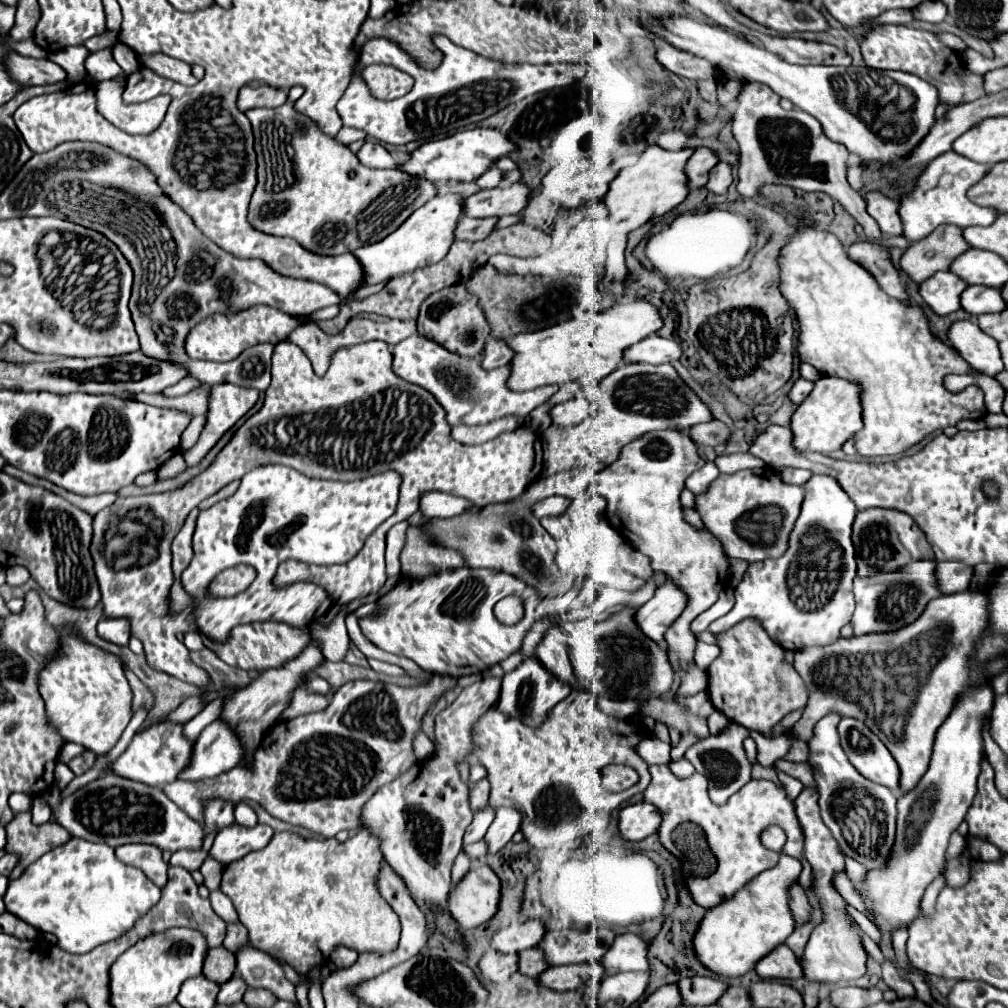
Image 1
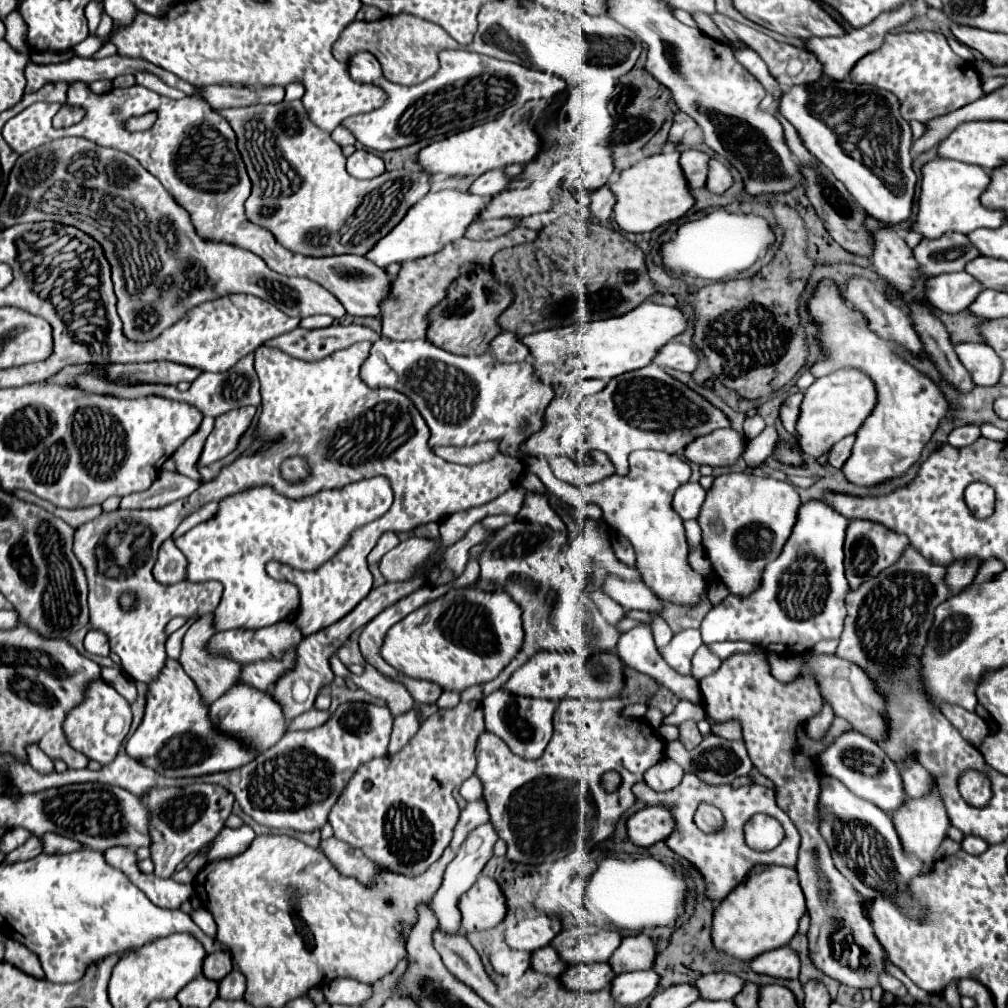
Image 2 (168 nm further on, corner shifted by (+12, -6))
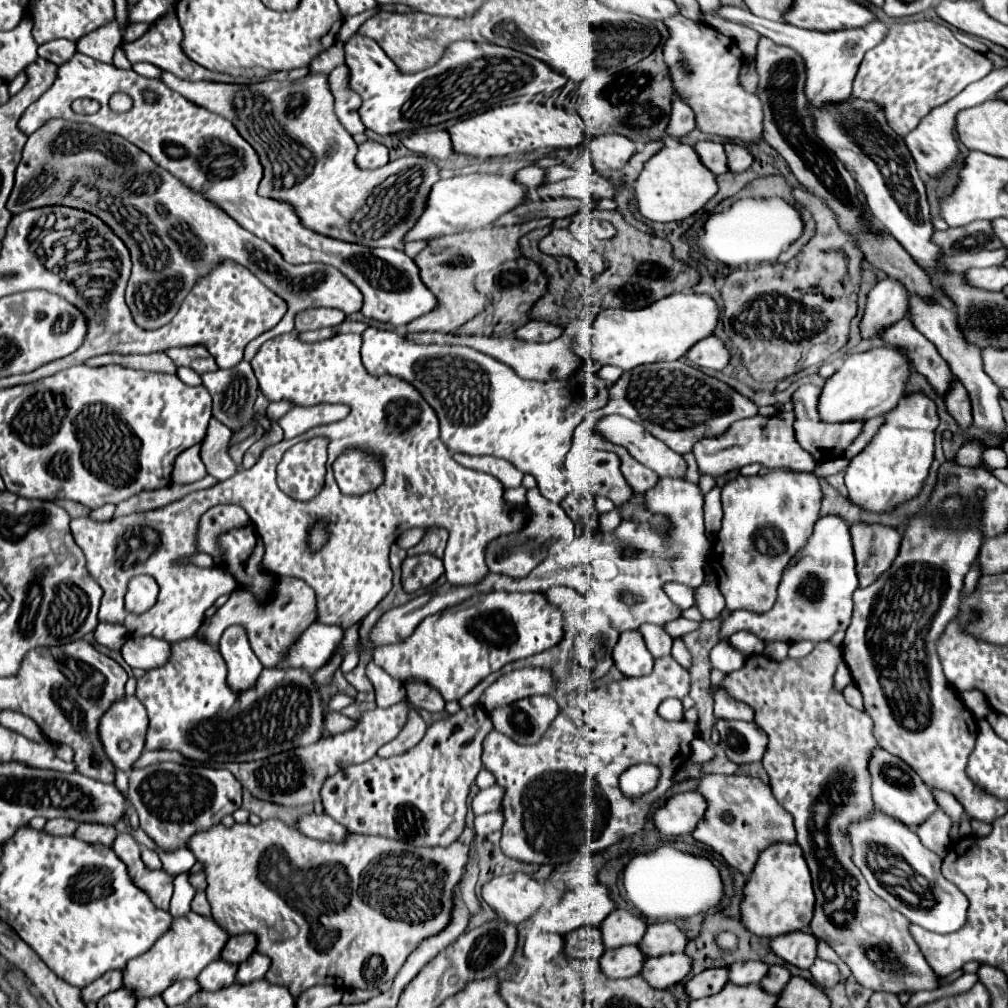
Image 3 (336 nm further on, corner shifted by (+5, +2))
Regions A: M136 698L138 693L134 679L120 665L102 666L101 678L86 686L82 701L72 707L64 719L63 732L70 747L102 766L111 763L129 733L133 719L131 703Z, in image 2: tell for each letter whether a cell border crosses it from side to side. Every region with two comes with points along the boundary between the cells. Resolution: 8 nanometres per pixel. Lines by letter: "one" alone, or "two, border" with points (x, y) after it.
A: two, border (101, 677), (115, 689), (130, 704)

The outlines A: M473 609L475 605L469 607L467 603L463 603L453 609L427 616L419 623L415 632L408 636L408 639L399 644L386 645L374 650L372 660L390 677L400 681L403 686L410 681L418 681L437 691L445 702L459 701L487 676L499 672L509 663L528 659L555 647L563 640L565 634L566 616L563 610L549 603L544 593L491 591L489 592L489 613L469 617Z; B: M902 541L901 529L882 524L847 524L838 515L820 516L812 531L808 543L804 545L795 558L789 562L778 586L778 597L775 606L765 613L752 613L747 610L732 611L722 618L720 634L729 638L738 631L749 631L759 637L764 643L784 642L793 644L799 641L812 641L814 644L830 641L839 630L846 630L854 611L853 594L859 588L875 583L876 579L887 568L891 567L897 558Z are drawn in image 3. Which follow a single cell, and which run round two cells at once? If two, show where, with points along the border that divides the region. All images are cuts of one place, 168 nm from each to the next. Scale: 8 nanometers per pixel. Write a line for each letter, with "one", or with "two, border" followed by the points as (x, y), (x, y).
A: one
B: two, border (850, 524), (849, 534), (859, 585)

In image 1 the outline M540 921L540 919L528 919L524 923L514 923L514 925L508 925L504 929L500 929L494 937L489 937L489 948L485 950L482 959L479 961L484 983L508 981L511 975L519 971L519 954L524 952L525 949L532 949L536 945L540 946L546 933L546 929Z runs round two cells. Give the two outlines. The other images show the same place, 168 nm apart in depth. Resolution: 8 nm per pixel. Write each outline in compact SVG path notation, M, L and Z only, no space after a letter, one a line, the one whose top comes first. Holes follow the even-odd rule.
M528 919L524 923L514 923L500 929L494 937L489 937L489 945L500 953L521 953L525 949L540 946L546 929L540 919Z
M489 945L479 961L479 968L482 981L486 984L508 981L511 975L519 971L519 953L500 953Z

